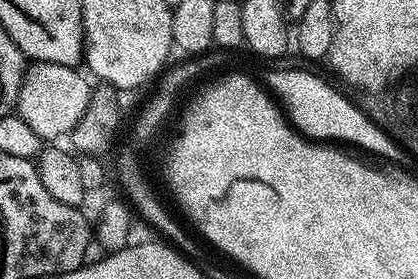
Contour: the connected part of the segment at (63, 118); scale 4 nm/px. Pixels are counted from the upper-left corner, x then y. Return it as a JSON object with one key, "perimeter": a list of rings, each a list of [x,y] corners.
{"perimeter":[[[36,63],[27,68],[24,84],[20,87],[18,114],[30,129],[34,129],[34,133],[38,133],[41,141],[71,136],[78,121],[82,121],[92,101],[94,87],[78,72],[76,67],[53,63]]]}

